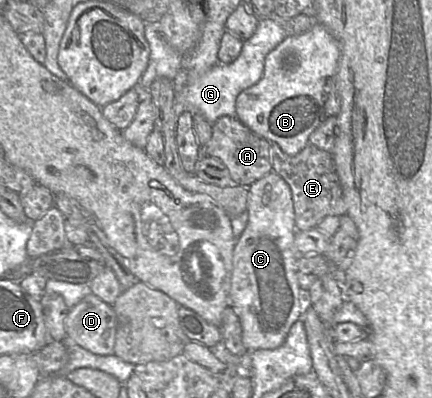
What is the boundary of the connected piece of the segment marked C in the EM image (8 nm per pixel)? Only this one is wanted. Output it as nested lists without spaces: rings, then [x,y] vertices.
[[[271,171],[247,189],[248,221],[244,231],[236,238],[234,246],[229,306],[239,317],[243,344],[249,352],[252,352],[259,349],[276,349],[281,346],[293,323],[302,318],[311,305],[311,300],[308,291],[300,288],[296,274],[298,258],[294,248],[296,226],[289,185],[280,175]]]

